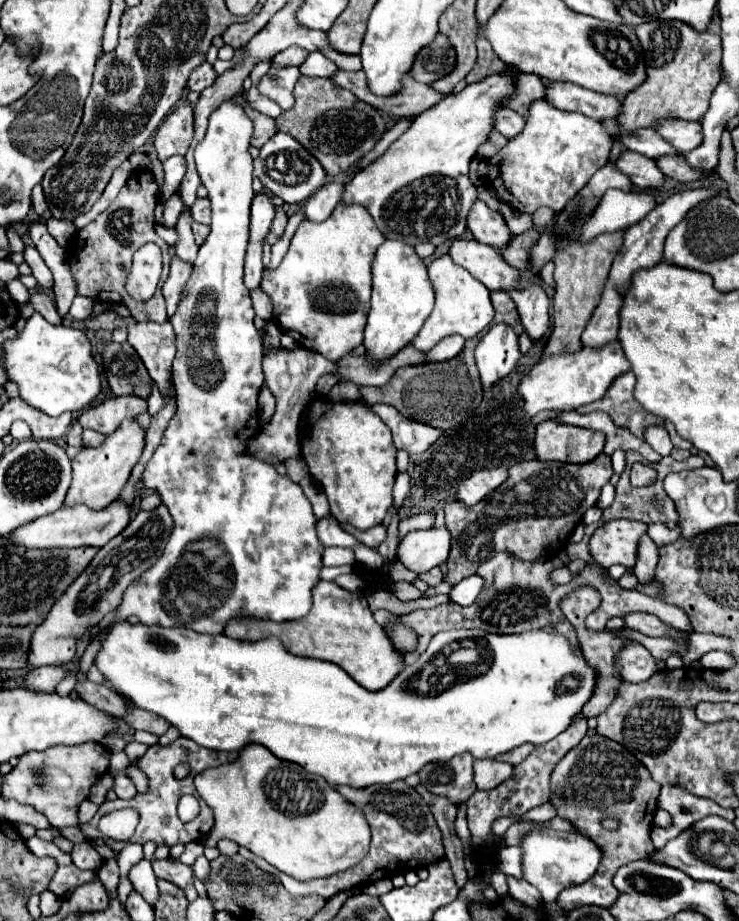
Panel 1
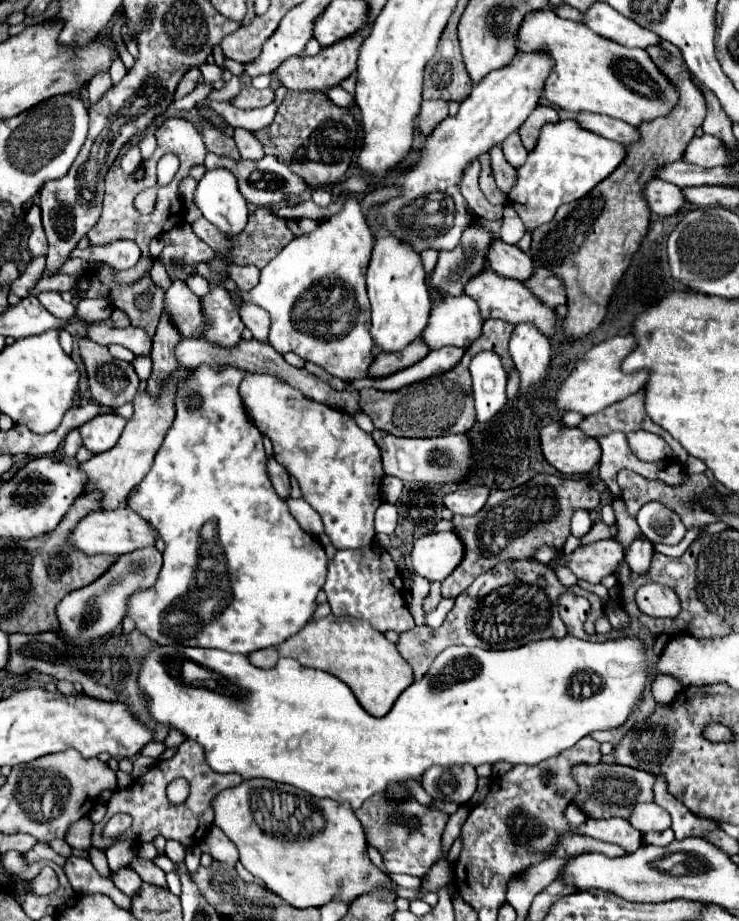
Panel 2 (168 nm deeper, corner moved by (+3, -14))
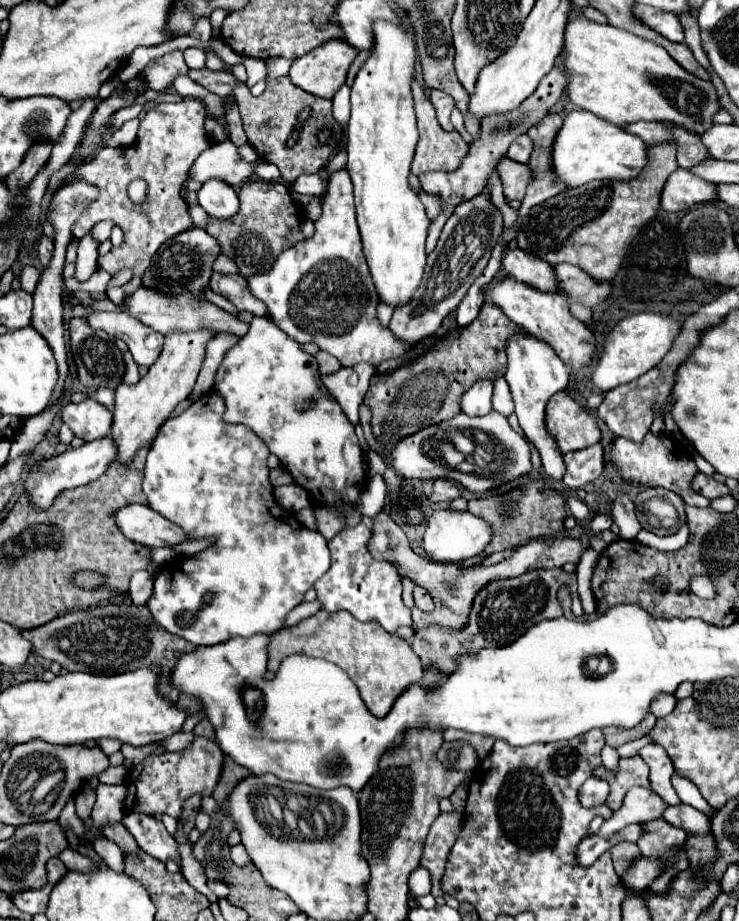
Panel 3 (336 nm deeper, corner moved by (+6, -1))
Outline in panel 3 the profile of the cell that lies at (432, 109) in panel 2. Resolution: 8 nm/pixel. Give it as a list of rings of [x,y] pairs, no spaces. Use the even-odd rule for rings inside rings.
[[[433,89],[431,95],[429,95],[429,101],[433,103],[435,111],[437,111],[437,119],[439,119],[439,125],[445,129],[445,131],[453,131],[453,125],[449,121],[449,115],[451,115],[451,109],[455,107],[453,103],[453,97],[443,93],[443,91],[437,91]]]

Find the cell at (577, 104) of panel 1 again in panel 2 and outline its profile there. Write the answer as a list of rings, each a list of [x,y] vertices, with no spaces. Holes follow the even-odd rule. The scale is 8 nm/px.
[[[582,112],[582,114],[576,114],[576,122],[580,122],[582,128],[592,130],[592,132],[596,132],[608,140],[620,142],[620,144],[632,144],[632,142],[640,140],[638,128],[632,128],[630,124],[624,124],[622,120],[616,120],[616,118]]]

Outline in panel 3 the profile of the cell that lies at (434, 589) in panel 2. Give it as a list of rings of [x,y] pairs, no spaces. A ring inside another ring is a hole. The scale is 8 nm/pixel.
[[[415,587],[415,605],[421,611],[433,611],[433,599],[425,587]]]

